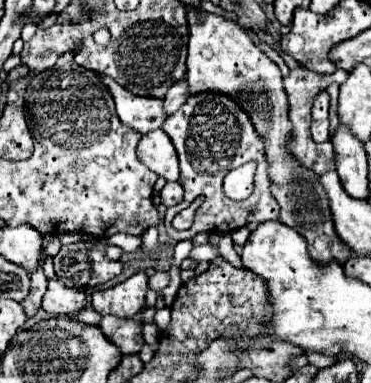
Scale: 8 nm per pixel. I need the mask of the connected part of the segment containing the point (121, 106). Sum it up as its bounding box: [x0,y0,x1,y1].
[101,76,167,134]

